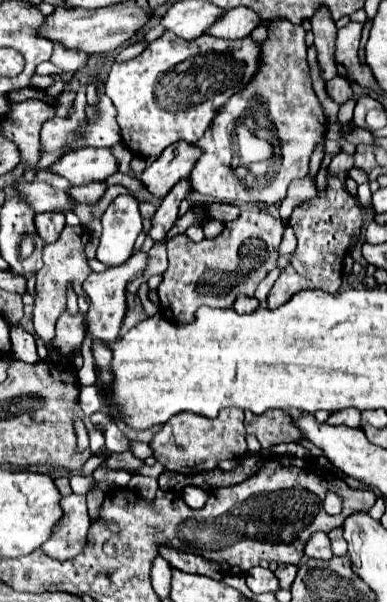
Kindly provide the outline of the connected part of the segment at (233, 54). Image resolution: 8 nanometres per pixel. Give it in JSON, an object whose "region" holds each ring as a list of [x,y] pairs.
{"region":[[[163,34],[155,42],[151,42],[137,58],[125,62],[125,64],[113,64],[109,78],[105,82],[105,94],[113,100],[117,108],[117,124],[121,130],[121,140],[127,150],[131,150],[133,156],[145,158],[145,160],[157,160],[161,152],[179,142],[191,142],[195,144],[205,128],[209,126],[215,112],[227,102],[227,98],[239,88],[243,88],[251,76],[257,70],[259,62],[259,44],[251,38],[241,40],[221,40],[211,38],[207,34],[195,38],[195,40],[183,40],[175,34]]]}

